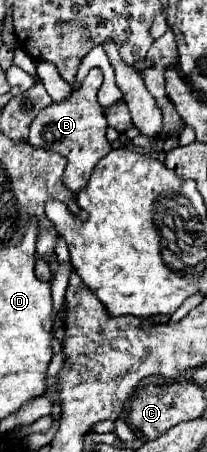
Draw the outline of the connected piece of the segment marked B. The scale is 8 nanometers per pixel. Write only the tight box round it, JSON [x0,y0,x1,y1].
[27,68,111,192]

